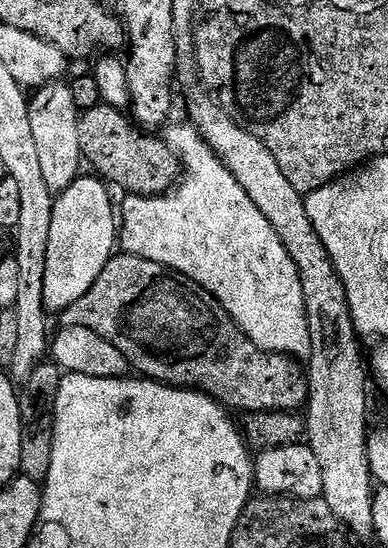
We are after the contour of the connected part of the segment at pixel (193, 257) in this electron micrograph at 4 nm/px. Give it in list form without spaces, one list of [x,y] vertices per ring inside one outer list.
[[[188,122],[172,124],[173,123],[170,123],[168,127],[164,129],[164,132],[166,132],[163,132],[163,139],[165,143],[181,157],[183,171],[180,181],[172,190],[163,192],[159,196],[134,196],[129,194],[124,197],[126,200],[123,201],[122,204],[120,201],[120,251],[131,256],[147,258],[151,262],[159,262],[164,268],[168,268],[169,271],[176,272],[178,276],[197,284],[203,290],[207,290],[221,303],[221,308],[227,310],[229,317],[241,328],[241,333],[247,338],[251,338],[251,342],[255,342],[255,346],[259,346],[263,350],[274,352],[280,356],[291,356],[294,358],[308,357],[309,351],[311,350],[311,330],[307,326],[307,310],[305,309],[305,299],[303,298],[303,286],[299,278],[299,270],[295,266],[295,262],[291,262],[291,254],[287,254],[283,242],[279,242],[279,234],[275,234],[271,222],[267,222],[267,218],[263,218],[263,214],[259,214],[259,206],[255,206],[255,202],[251,202],[251,198],[247,196],[247,190],[243,190],[243,186],[235,180],[235,174],[231,174],[231,170],[229,170],[225,163],[213,153],[211,146],[199,135],[197,129]]]

